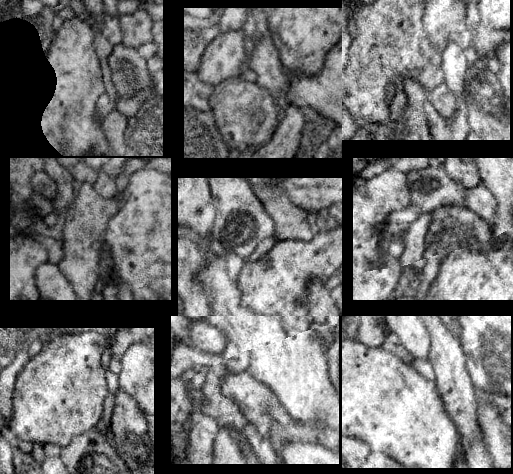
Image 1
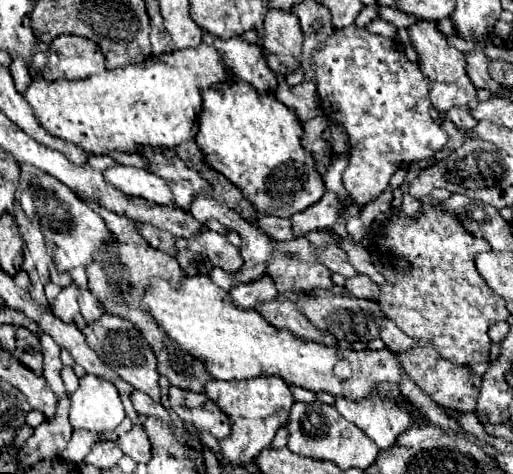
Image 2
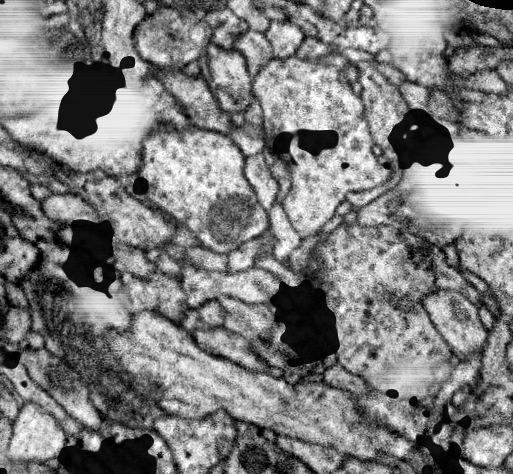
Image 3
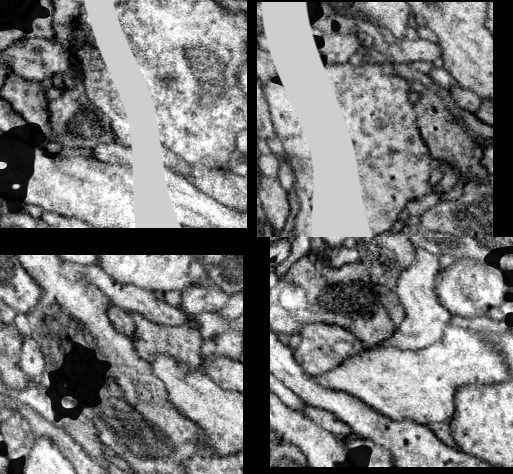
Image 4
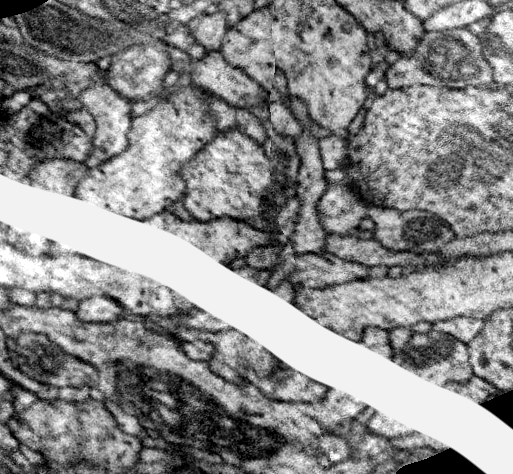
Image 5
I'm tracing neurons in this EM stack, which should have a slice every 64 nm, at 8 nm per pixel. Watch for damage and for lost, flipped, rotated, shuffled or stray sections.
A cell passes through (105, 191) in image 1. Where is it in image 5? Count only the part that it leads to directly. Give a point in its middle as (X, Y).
(452, 60)

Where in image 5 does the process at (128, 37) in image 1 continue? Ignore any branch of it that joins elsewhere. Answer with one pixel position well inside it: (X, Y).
(237, 8)

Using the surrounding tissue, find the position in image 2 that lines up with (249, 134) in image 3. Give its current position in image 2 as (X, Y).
(305, 101)

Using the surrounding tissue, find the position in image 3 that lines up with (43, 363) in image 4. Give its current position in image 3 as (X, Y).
(31, 324)

